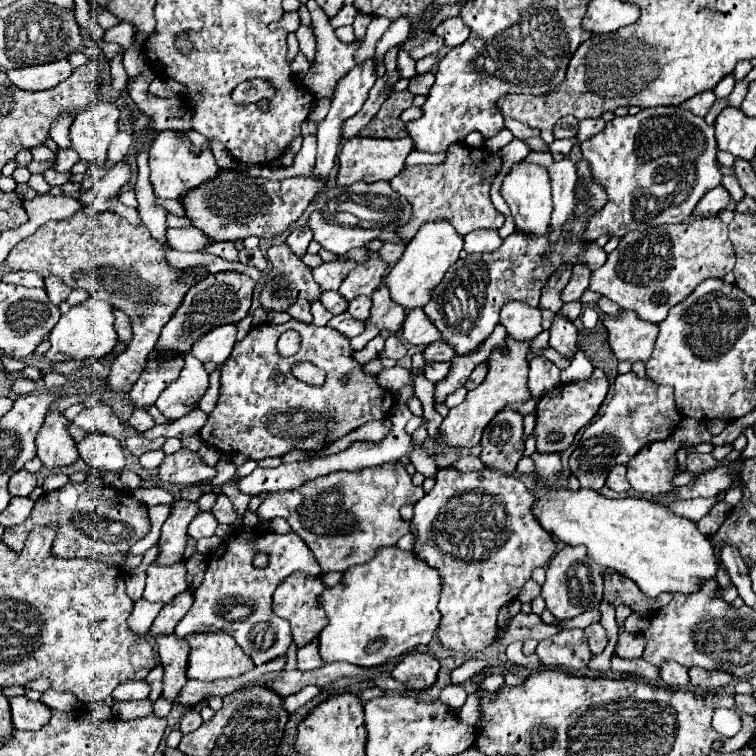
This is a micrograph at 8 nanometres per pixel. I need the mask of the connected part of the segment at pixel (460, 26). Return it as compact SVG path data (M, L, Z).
M454 16L454 18L444 20L444 22L434 30L434 34L442 36L442 38L444 38L444 44L446 44L448 48L454 48L454 46L462 44L462 42L468 38L470 28L462 22L460 16Z

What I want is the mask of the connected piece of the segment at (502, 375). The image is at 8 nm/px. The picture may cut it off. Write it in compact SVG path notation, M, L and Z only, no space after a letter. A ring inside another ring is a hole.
M508 338L508 352L496 350L490 356L490 360L488 360L490 372L488 372L486 380L476 390L470 390L466 394L466 400L460 406L450 408L450 414L442 420L442 424L438 428L440 436L436 438L436 442L440 446L446 446L446 448L472 448L472 446L476 446L482 438L482 430L486 428L486 424L492 420L492 416L496 412L500 412L504 406L520 404L520 402L526 402L532 398L532 394L526 386L528 348L530 348L530 342L518 342L514 338Z

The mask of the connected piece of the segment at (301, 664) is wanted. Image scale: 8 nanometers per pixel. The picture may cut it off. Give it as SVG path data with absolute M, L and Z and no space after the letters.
M318 640L312 642L314 644L306 644L304 648L298 648L298 670L316 670L324 666L318 654Z

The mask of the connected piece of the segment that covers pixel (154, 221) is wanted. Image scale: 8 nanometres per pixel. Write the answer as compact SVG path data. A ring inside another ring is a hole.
M138 152L136 162L138 162L138 178L136 178L136 186L134 186L136 200L138 200L136 210L138 210L140 218L144 220L144 224L150 228L152 236L166 244L166 226L164 226L166 210L156 204L156 198L154 198L154 192L152 192L152 186L148 180L148 176L150 176L148 152Z

